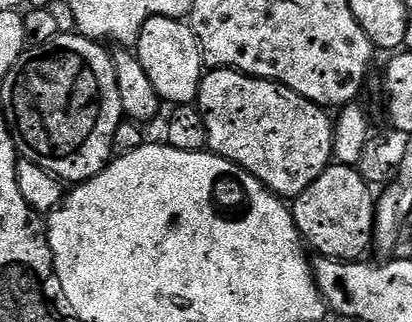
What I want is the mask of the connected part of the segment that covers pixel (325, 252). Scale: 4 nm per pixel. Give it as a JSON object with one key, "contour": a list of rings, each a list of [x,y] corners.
{"contour":[[[339,163],[329,165],[320,175],[320,179],[316,179],[316,183],[312,183],[312,187],[308,187],[300,196],[293,198],[294,222],[303,242],[309,248],[311,245],[317,256],[330,257],[333,261],[356,261],[365,258],[366,248],[368,250],[371,248],[374,236],[376,197],[373,192],[370,194],[370,191],[372,191],[372,185],[361,177],[355,166]]]}

